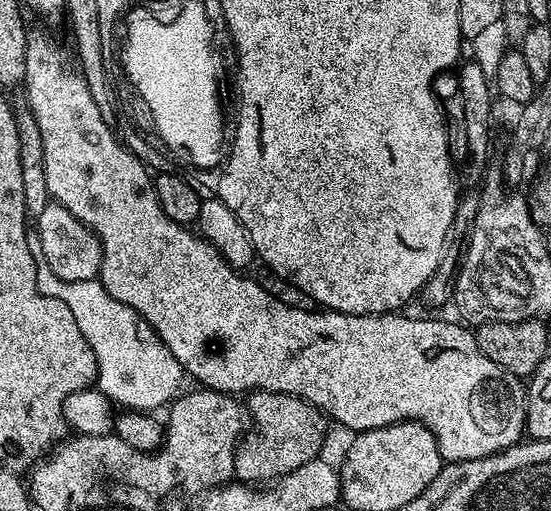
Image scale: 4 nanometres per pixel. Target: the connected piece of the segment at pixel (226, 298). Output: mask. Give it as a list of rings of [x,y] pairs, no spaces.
[[[37,34],[31,35],[30,41],[28,42],[28,58],[26,59],[26,79],[24,81],[24,89],[26,88],[26,96],[30,99],[30,101],[28,101],[28,107],[36,118],[36,125],[38,125],[40,130],[40,138],[43,140],[43,170],[44,176],[47,178],[48,194],[50,195],[50,199],[53,203],[64,206],[64,210],[72,210],[72,214],[76,214],[76,218],[80,218],[84,221],[86,225],[88,225],[88,227],[98,235],[98,241],[102,244],[102,271],[100,273],[100,279],[104,286],[104,290],[108,294],[112,294],[112,298],[116,298],[116,302],[124,302],[131,308],[131,310],[133,310],[133,312],[138,313],[143,320],[147,320],[148,323],[154,327],[155,332],[158,333],[158,336],[168,346],[168,350],[176,358],[176,362],[180,362],[183,373],[185,373],[189,379],[191,376],[192,379],[199,380],[199,382],[202,383],[199,385],[201,385],[203,389],[211,392],[225,392],[227,394],[239,394],[238,392],[243,392],[243,394],[249,394],[257,390],[259,392],[279,392],[280,394],[288,394],[289,396],[299,396],[301,400],[306,400],[309,404],[314,404],[318,408],[322,409],[333,423],[335,420],[336,423],[343,424],[346,428],[351,428],[351,433],[354,434],[367,432],[373,428],[383,428],[385,424],[398,424],[401,420],[414,420],[416,423],[424,425],[428,430],[432,430],[432,434],[436,438],[438,449],[440,450],[443,461],[449,463],[460,463],[462,460],[484,459],[486,456],[491,456],[503,449],[513,447],[523,439],[526,431],[526,388],[524,387],[523,381],[519,379],[519,377],[513,376],[507,368],[502,368],[496,362],[492,362],[492,358],[485,356],[480,350],[478,337],[473,331],[470,333],[468,329],[461,328],[460,325],[453,324],[450,320],[413,320],[412,317],[402,316],[406,314],[399,314],[398,312],[383,312],[381,316],[349,316],[343,312],[331,312],[329,310],[305,312],[299,308],[293,308],[292,306],[288,306],[284,302],[280,302],[274,296],[270,295],[269,290],[267,290],[267,288],[263,288],[257,279],[249,280],[249,278],[246,277],[246,274],[239,274],[236,269],[233,268],[233,266],[226,261],[226,259],[224,259],[224,257],[216,251],[210,243],[208,243],[207,240],[202,239],[201,235],[199,235],[197,231],[191,230],[185,224],[172,222],[172,218],[168,218],[168,214],[164,214],[164,210],[160,210],[160,202],[154,193],[151,173],[146,173],[146,170],[148,171],[147,165],[143,163],[138,156],[131,152],[118,136],[118,140],[114,137],[114,132],[110,129],[110,127],[112,127],[111,121],[106,120],[104,118],[104,114],[100,114],[100,106],[96,106],[96,102],[88,90],[88,82],[85,77],[82,76],[81,71],[79,71],[77,67],[70,68],[70,58],[72,62],[71,53],[69,56],[69,54],[66,53],[52,37],[37,36]]]

